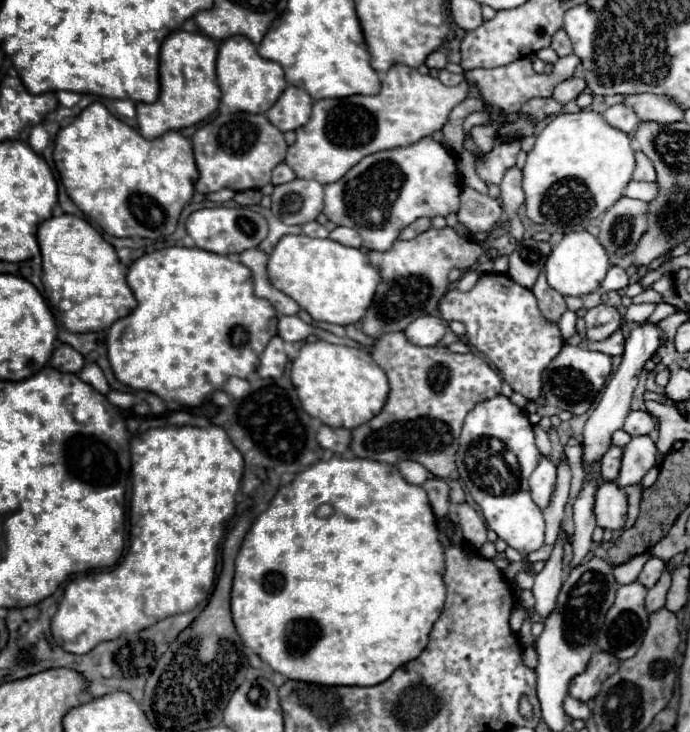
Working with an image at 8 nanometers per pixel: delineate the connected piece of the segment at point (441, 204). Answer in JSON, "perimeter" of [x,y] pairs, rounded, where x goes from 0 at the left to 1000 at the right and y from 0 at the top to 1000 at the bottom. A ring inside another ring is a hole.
{"perimeter":[[[613,187],[610,193],[593,201],[549,206],[549,209],[526,214],[512,231],[500,236],[500,242],[471,255],[471,288],[468,291],[486,307],[517,313],[517,318],[526,324],[526,337],[538,343],[564,343],[570,329],[578,324],[578,318],[590,307],[596,307],[601,299],[607,296],[628,299],[630,294],[648,294],[654,288],[662,288],[665,264],[668,264],[668,250],[665,250],[659,212],[645,198],[628,193],[625,187]]]}

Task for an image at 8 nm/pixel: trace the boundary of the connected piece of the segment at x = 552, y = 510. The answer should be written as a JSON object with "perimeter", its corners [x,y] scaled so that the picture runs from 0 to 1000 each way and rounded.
{"perimeter":[[[816,627],[807,638],[807,665],[804,665],[804,673],[799,679],[799,687],[793,695],[787,695],[787,706],[790,706],[790,742],[784,750],[772,753],[764,758],[764,764],[770,769],[775,766],[793,766],[799,761],[799,753],[801,753],[801,745],[807,739],[807,731],[810,731],[810,723],[813,723],[813,712],[816,712],[816,695],[819,695],[819,687],[822,687],[822,676],[825,676],[825,657],[828,657],[828,643],[822,638],[822,630]]]}

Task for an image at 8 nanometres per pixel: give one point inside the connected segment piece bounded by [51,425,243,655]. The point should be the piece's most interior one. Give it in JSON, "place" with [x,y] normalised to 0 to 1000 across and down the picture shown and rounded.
{"place":[267,654]}

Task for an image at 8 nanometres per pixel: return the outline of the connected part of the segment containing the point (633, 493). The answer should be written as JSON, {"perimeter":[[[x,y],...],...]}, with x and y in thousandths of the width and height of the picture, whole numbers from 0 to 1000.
{"perimeter":[[[912,663],[912,665],[906,665],[903,671],[906,671],[909,679],[912,679],[912,701],[909,701],[909,714],[906,714],[906,720],[917,720],[920,712],[923,712],[923,706],[926,706],[926,682],[929,682],[932,668],[929,668],[926,663]]]}

